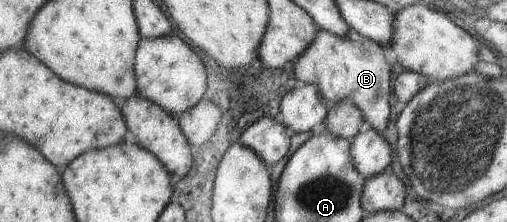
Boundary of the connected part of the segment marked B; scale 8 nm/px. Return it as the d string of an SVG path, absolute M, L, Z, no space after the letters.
M318 28L308 47L295 59L293 70L296 81L315 85L326 101L350 100L362 112L363 121L382 135L390 115L391 79L379 43L358 35L352 28L341 36Z

